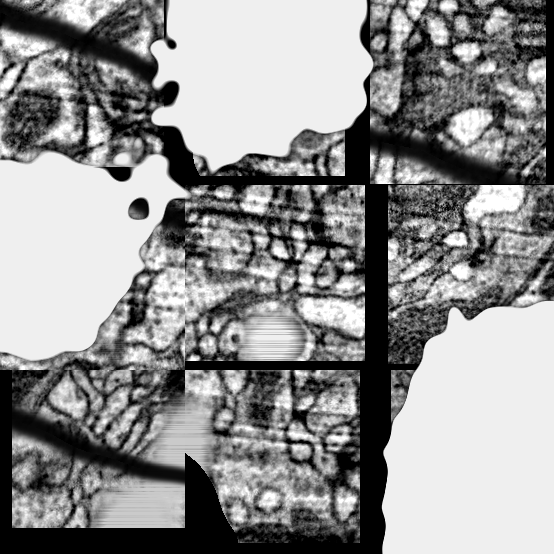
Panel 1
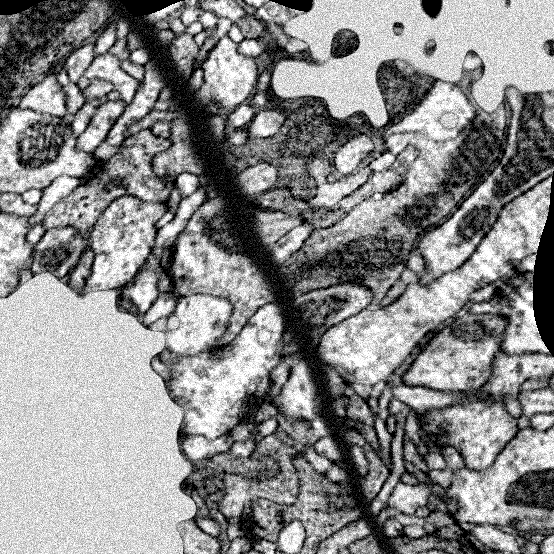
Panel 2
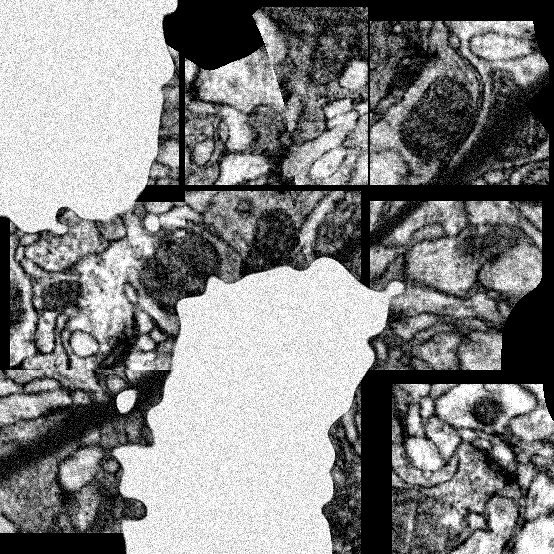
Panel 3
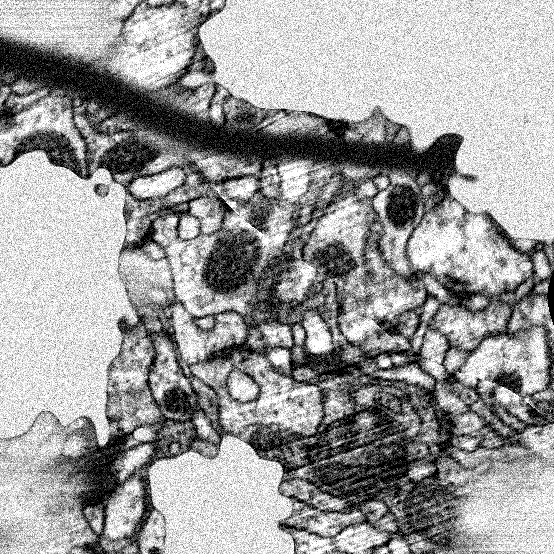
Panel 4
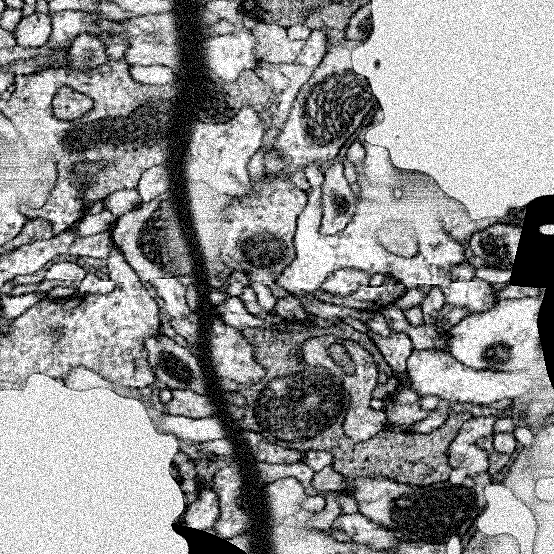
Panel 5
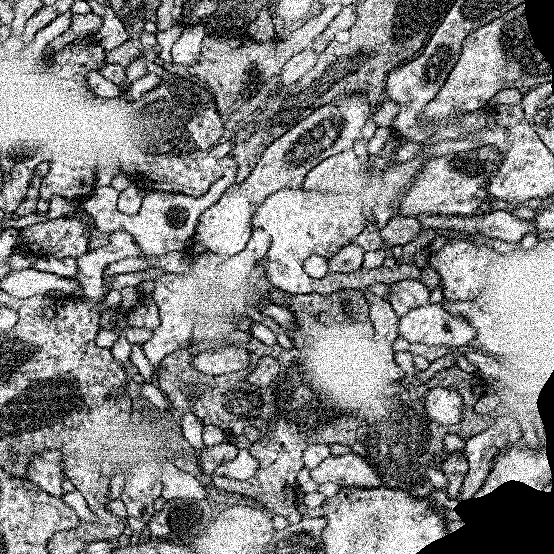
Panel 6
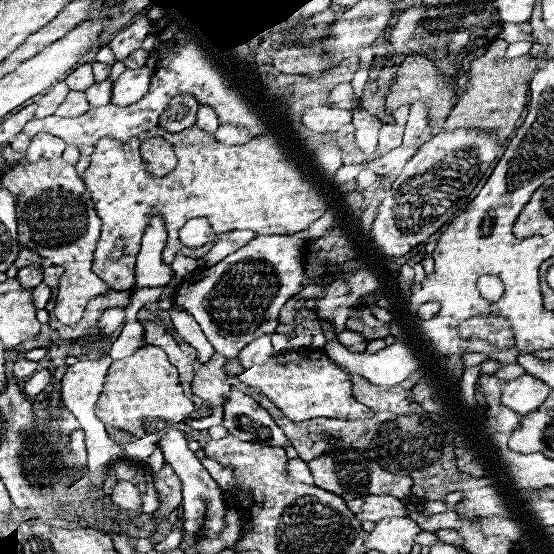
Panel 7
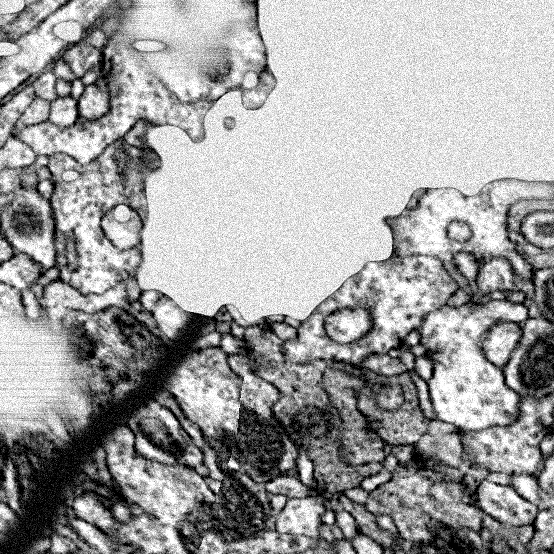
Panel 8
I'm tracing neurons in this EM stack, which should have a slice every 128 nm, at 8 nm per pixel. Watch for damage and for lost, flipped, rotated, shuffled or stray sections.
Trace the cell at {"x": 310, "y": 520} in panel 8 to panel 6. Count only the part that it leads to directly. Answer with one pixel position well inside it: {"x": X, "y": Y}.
{"x": 345, "y": 470}

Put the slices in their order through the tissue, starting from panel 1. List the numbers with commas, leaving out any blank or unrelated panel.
1, 2, 6, 3, 4, 5, 7, 8

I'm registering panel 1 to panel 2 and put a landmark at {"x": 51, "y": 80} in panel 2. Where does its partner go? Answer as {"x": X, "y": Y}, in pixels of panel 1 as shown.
{"x": 64, "y": 388}

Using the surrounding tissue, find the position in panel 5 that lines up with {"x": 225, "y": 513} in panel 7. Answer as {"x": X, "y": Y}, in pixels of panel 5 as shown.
{"x": 174, "y": 469}

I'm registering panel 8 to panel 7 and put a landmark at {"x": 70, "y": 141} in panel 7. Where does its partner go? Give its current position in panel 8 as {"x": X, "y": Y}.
{"x": 39, "y": 145}

